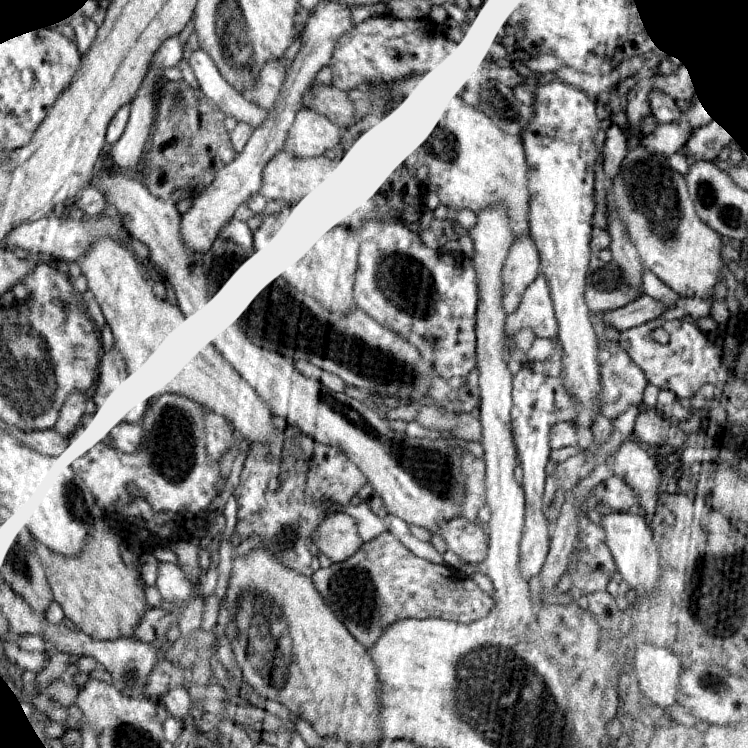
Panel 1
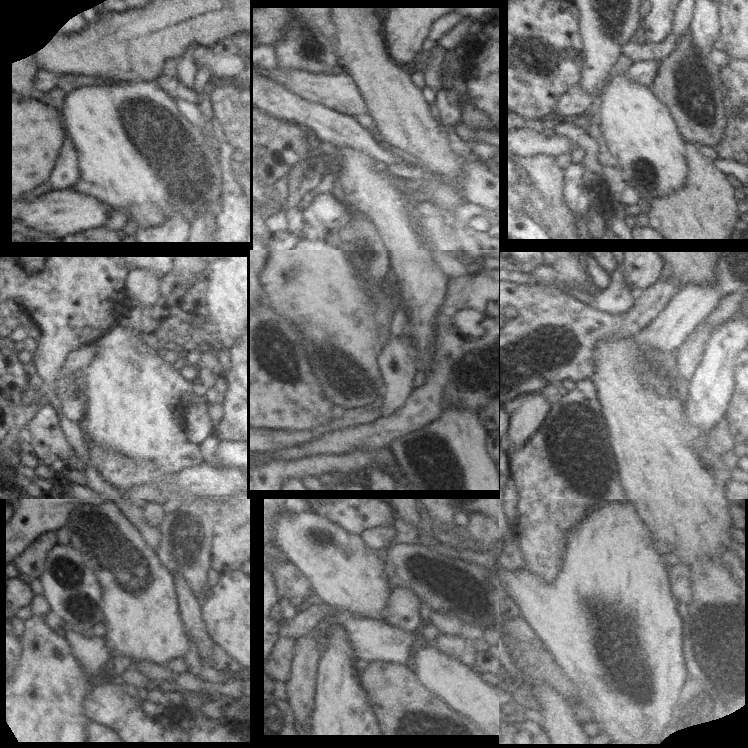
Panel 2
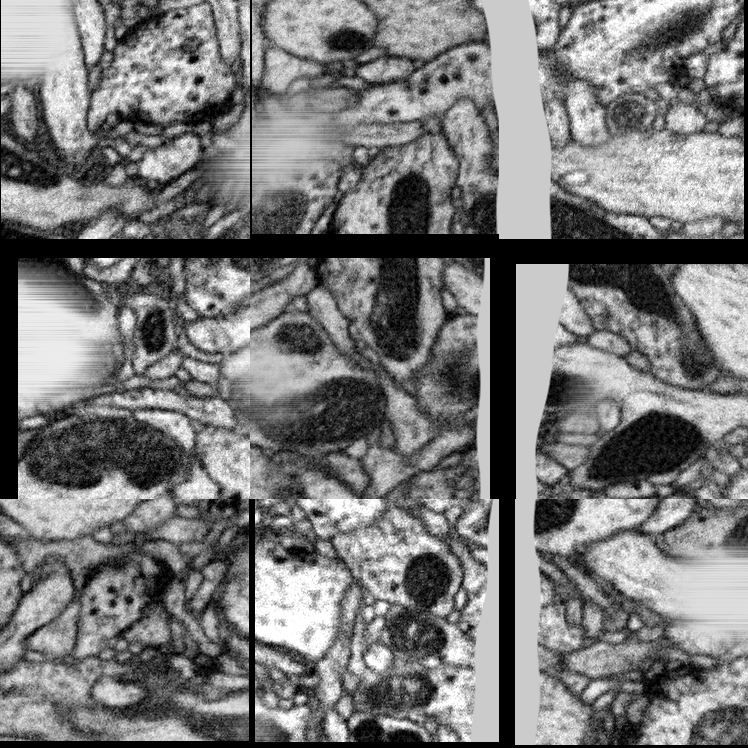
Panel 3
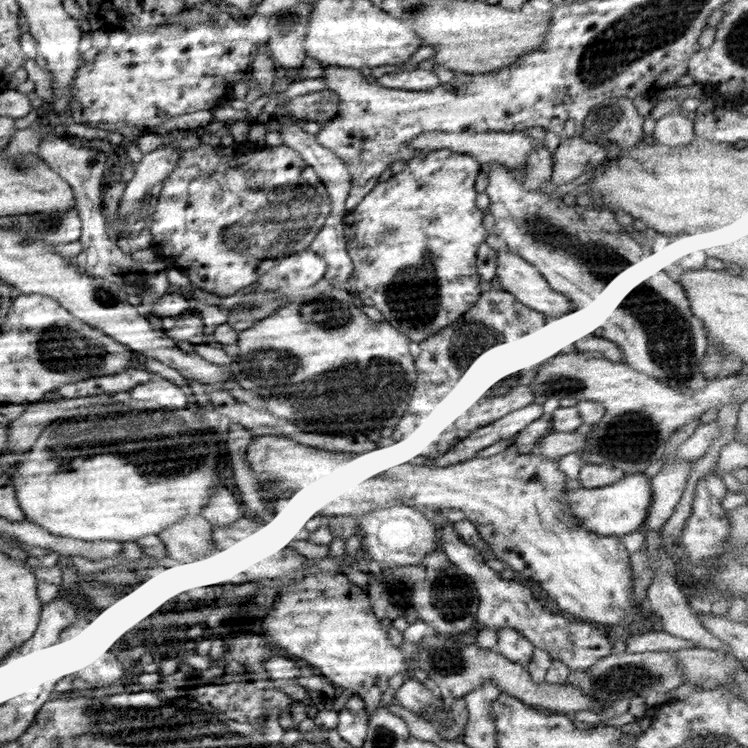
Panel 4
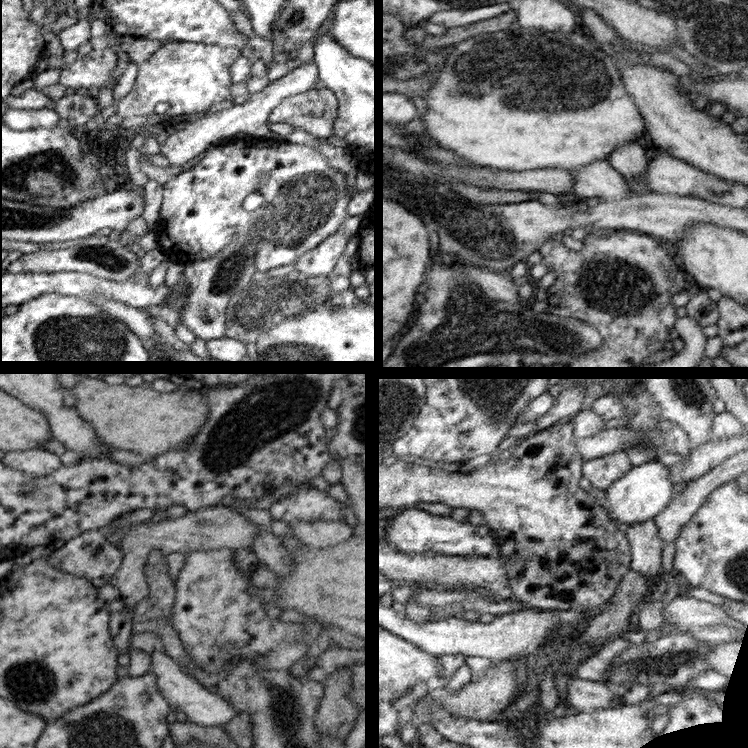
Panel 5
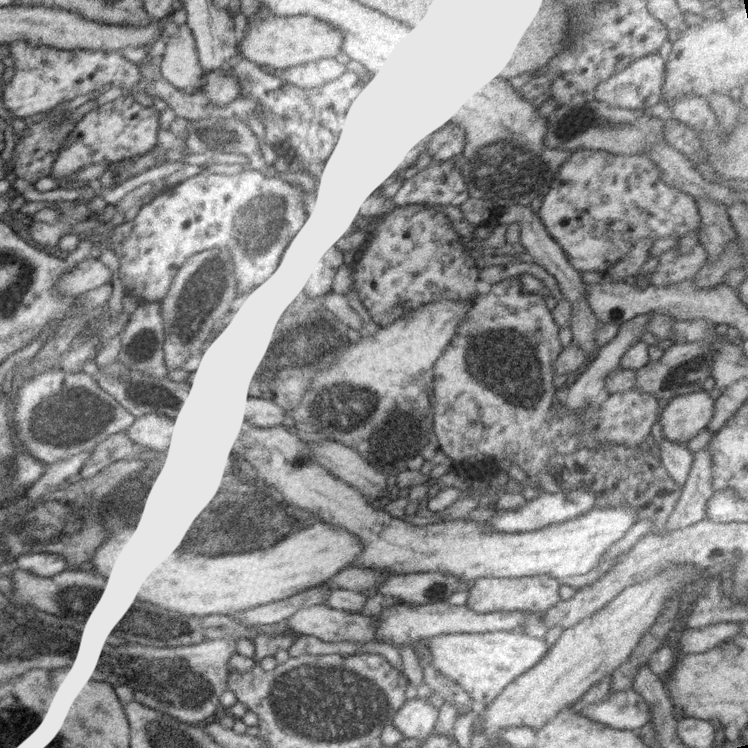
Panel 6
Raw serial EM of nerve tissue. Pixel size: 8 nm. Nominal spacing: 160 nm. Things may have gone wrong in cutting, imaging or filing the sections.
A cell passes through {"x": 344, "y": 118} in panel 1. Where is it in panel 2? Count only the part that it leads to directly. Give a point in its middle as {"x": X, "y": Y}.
{"x": 143, "y": 287}

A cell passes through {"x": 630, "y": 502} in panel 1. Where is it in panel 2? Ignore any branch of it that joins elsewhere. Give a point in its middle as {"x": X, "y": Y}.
{"x": 404, "y": 609}

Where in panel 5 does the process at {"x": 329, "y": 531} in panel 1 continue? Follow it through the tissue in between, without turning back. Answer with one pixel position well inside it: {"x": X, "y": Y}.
{"x": 204, "y": 709}

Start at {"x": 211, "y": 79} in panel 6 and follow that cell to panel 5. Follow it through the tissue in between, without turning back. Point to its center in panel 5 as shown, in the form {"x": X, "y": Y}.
{"x": 250, "y": 119}

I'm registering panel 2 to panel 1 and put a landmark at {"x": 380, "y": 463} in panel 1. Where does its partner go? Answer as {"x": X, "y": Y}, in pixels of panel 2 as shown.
{"x": 446, "y": 392}

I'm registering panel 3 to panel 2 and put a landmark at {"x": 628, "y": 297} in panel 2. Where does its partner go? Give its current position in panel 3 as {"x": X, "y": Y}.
{"x": 413, "y": 101}

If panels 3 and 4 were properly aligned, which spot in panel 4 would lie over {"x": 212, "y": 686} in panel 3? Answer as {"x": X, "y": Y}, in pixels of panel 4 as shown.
{"x": 233, "y": 704}

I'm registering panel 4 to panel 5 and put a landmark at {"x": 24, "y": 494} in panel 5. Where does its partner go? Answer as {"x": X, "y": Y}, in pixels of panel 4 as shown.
{"x": 403, "y": 114}

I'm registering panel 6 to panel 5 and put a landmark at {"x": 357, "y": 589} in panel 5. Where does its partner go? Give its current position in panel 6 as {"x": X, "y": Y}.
{"x": 719, "y": 147}

